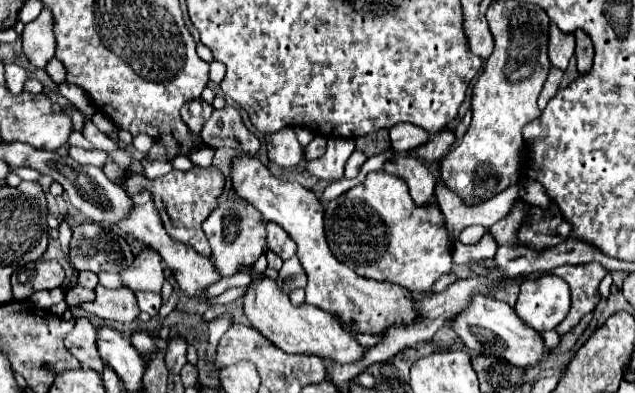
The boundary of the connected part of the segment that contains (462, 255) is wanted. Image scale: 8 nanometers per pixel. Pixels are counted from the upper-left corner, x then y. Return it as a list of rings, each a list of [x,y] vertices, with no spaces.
[[[487,233],[479,243],[475,245],[463,245],[463,243],[455,243],[455,251],[453,251],[453,261],[455,263],[479,263],[487,257],[495,257],[497,251],[497,243],[491,237],[491,233]]]

